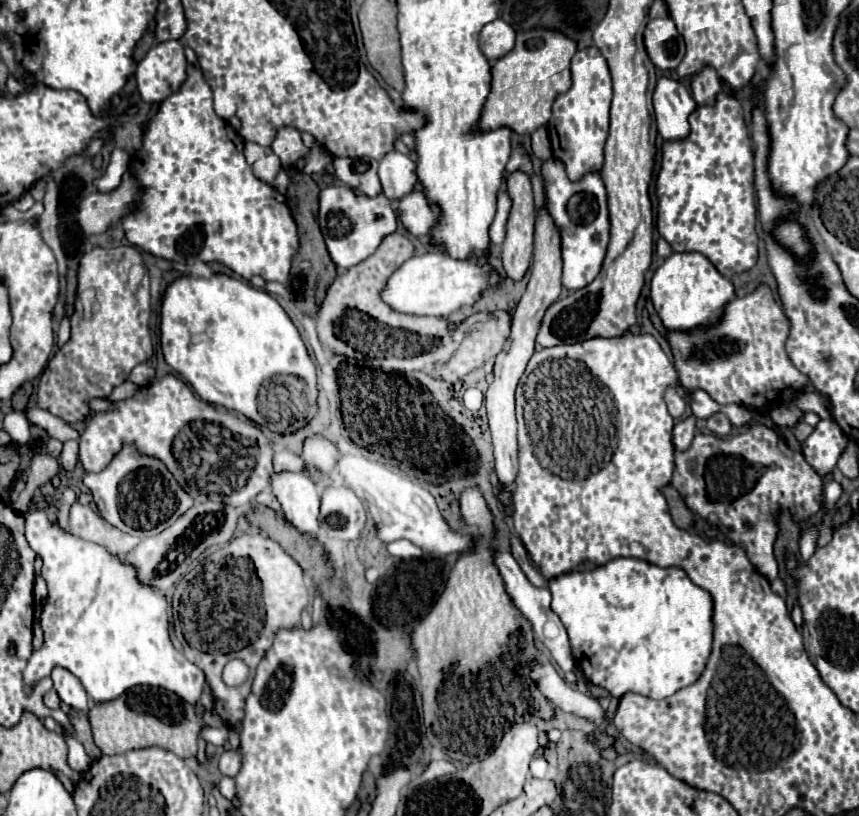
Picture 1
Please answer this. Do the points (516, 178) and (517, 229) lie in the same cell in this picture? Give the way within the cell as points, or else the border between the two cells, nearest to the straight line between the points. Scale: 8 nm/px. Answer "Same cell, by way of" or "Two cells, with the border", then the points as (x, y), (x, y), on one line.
Same cell, by way of (517, 203)

